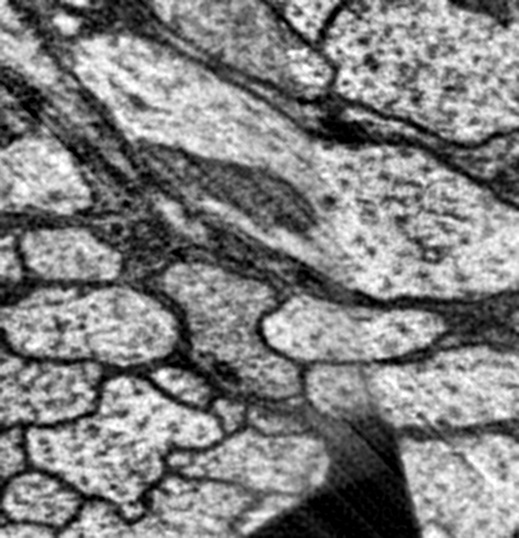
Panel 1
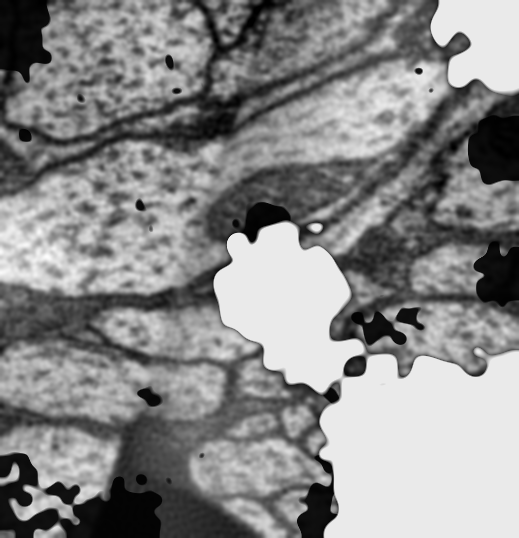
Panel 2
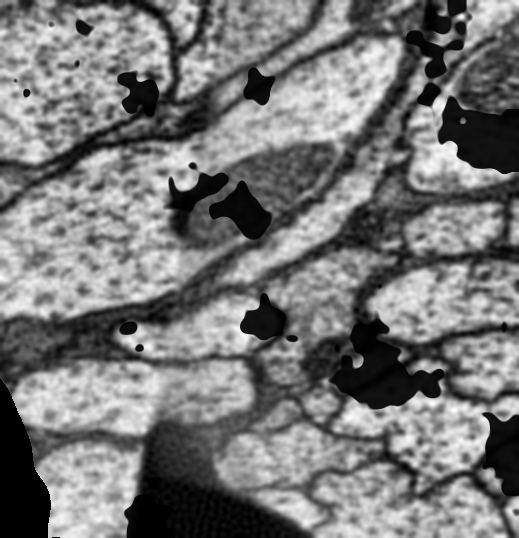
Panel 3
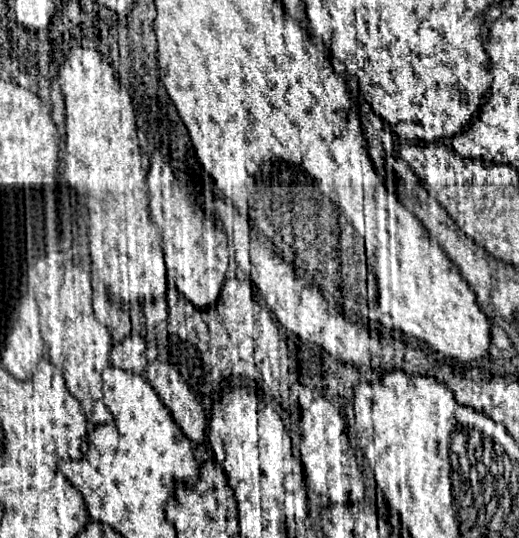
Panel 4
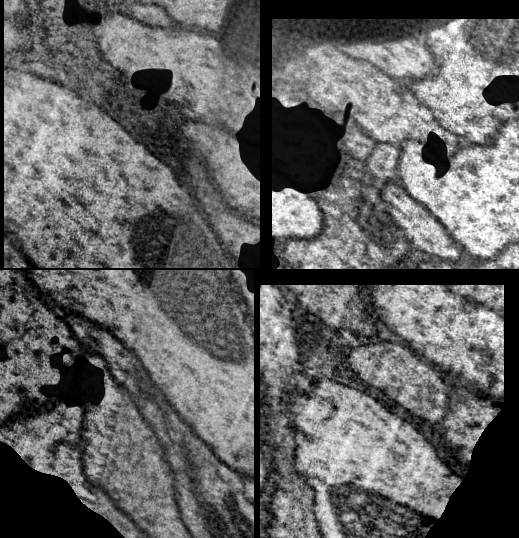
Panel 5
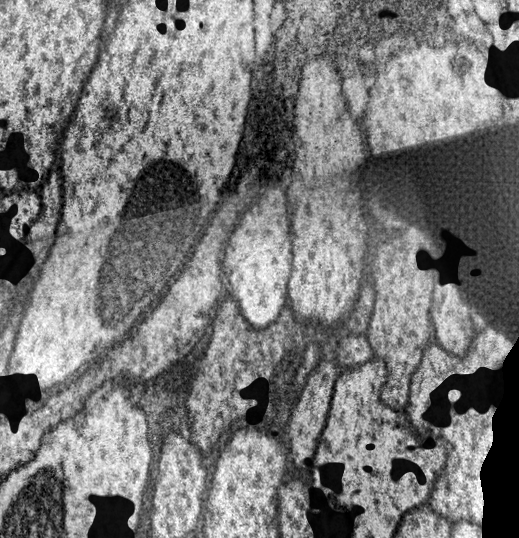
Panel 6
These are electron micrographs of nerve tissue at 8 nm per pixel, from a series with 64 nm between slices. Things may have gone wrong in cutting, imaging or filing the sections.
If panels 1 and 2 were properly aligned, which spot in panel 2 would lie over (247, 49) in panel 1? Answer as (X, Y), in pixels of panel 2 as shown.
(293, 54)

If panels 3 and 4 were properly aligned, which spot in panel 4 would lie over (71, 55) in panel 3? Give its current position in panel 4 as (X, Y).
(429, 42)

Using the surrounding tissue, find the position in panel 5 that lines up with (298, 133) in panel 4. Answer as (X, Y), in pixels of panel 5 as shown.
(114, 251)

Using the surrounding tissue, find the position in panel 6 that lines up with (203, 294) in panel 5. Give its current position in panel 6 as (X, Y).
(142, 271)

